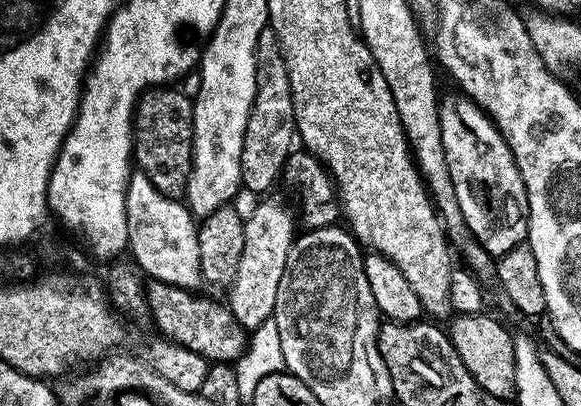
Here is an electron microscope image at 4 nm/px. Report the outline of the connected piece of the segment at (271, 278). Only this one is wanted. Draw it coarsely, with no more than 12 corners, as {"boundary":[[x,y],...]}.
{"boundary":[[266,200],[245,217],[228,307],[247,330],[273,317],[296,216]]}

